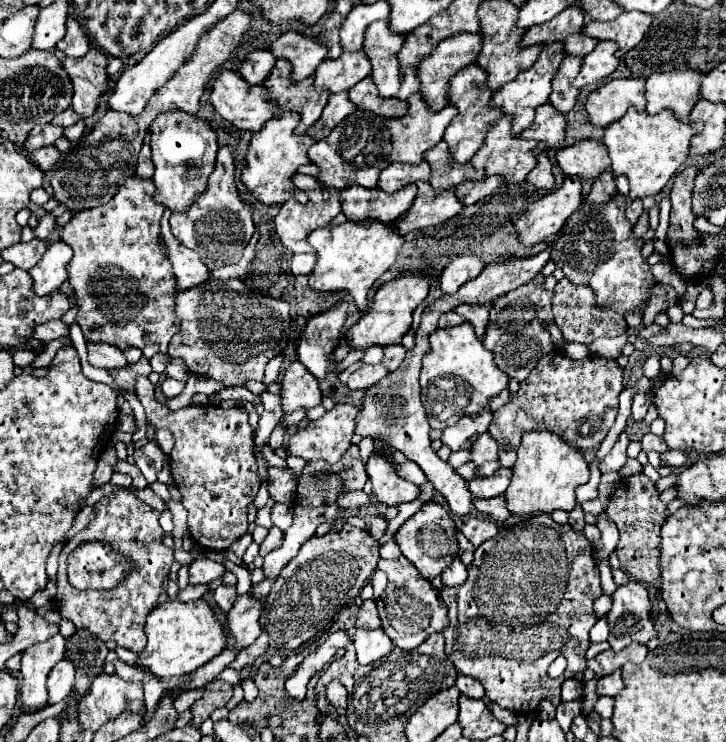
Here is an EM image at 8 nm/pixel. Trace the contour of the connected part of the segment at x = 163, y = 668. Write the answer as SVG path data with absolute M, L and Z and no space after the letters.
M206 599L198 601L166 601L158 605L146 619L148 645L140 655L140 663L146 665L158 677L174 677L184 673L194 673L200 665L206 665L210 659L226 649L226 635L216 619L214 607Z

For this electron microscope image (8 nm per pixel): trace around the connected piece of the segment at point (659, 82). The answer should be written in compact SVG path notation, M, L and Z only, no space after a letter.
M674 69L670 73L654 73L646 81L646 111L658 113L660 109L674 109L678 117L688 119L690 111L702 99L700 79L704 77L698 69Z

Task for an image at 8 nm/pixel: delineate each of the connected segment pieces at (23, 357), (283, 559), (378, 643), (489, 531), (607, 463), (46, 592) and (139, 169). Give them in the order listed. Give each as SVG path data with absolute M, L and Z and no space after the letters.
M18 349L16 353L12 353L12 357L18 367L28 367L36 359L36 353L34 353L34 349Z
M350 445L350 449L342 455L342 459L338 463L328 463L328 461L310 461L310 463L306 463L306 467L302 471L302 477L298 481L298 491L296 491L298 503L294 507L294 521L284 531L282 549L276 549L276 551L272 551L264 557L266 577L278 577L278 573L290 561L290 557L294 557L294 553L298 553L300 545L316 533L316 527L324 521L336 519L344 511L338 505L338 495L342 495L346 491L352 491L352 489L362 489L366 481L368 481L368 475L364 471L364 463L360 459L358 445Z
M356 629L354 645L356 645L356 653L358 653L358 663L362 663L362 665L374 663L394 649L390 637L382 629L376 629L376 631Z
M478 515L478 517L470 517L468 521L464 521L460 525L460 531L470 539L474 547L478 547L498 533L498 525L492 519Z
M620 433L620 437L616 439L612 451L608 453L608 457L604 457L604 461L600 463L600 471L602 473L608 473L608 471L618 471L624 463L626 463L626 447L630 443L630 437L628 433Z
M49 581L45 589L35 593L26 604L31 608L42 607L53 602L57 593L56 581Z
M146 139L144 145L142 145L142 151L140 151L140 157L138 157L138 165L136 165L136 175L138 177L152 177L154 165L150 161L150 155L152 155L152 151L150 151L150 143Z

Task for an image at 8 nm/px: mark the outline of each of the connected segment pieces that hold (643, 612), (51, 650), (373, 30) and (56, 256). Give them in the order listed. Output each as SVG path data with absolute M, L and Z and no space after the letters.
M630 581L614 591L614 605L608 613L610 637L608 643L614 651L630 643L648 643L654 639L656 627L652 621L652 601L648 589L638 581Z
M58 633L52 639L44 643L36 643L28 647L22 655L22 687L20 687L20 699L22 705L44 709L48 705L48 689L46 679L52 667L64 659L66 653L66 639Z
M382 19L366 29L364 51L372 61L372 77L382 97L394 97L402 87L402 71L398 53L406 41L406 35L394 33L390 21Z
M60 239L48 245L38 265L30 269L30 275L34 279L34 289L38 295L46 295L46 293L52 293L54 289L60 289L60 285L68 277L66 265L70 263L72 255L74 255L72 247Z

